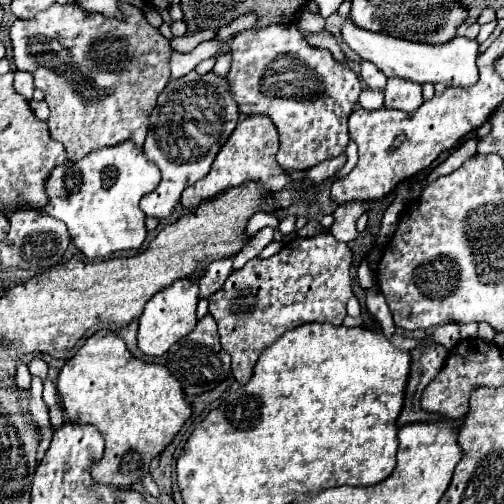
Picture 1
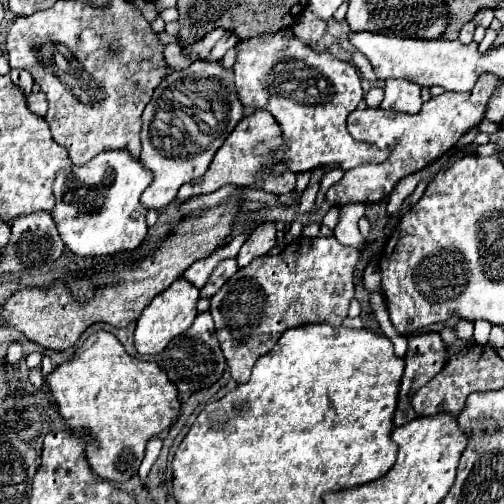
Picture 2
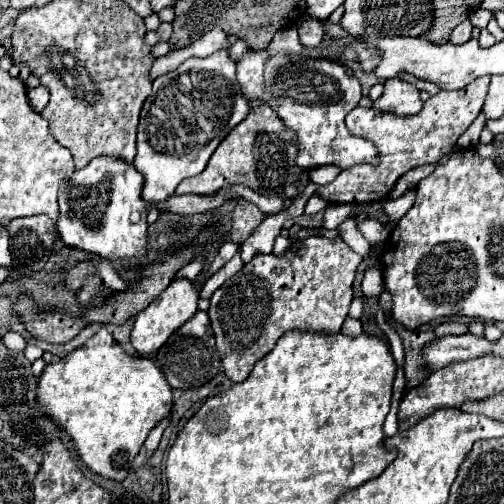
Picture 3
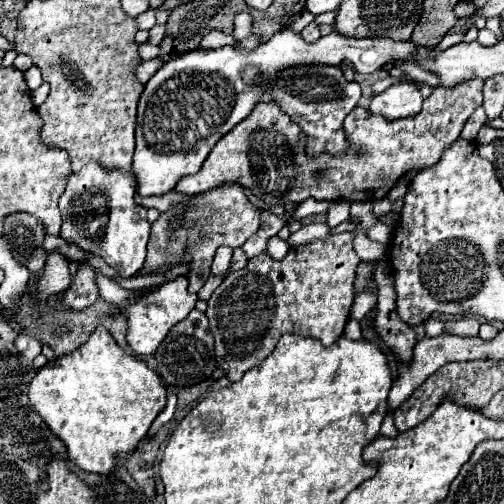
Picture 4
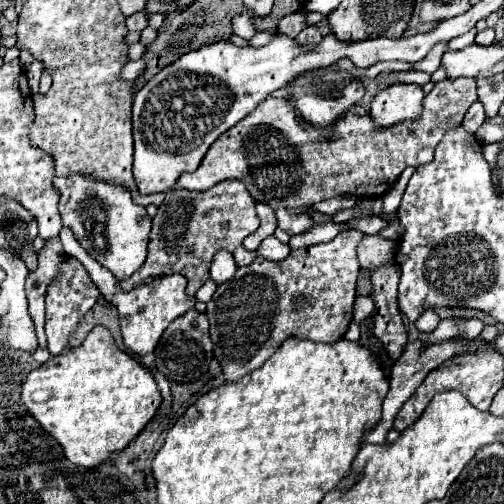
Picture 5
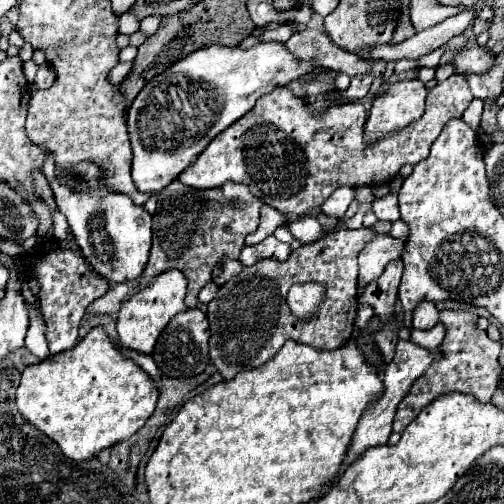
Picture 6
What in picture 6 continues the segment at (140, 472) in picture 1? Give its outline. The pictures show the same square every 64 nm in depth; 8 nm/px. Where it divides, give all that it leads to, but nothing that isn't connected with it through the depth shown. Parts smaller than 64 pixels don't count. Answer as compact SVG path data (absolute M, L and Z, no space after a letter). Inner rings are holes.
M102 326L92 328L68 352L60 352L56 356L42 360L40 364L28 366L22 374L16 392L16 404L22 416L38 430L42 430L46 436L50 436L62 448L64 456L76 462L92 460L98 456L98 452L128 440L152 416L156 402L158 402L158 390L154 380L136 362L120 354L120 350L114 346L114 342L110 340L110 336Z

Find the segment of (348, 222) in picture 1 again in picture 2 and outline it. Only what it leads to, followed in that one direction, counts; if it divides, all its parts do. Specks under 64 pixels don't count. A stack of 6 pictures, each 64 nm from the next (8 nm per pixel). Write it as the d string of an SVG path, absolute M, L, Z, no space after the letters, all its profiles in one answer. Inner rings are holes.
M356 202L356 204L344 204L340 206L340 220L334 228L334 238L340 244L346 246L354 246L354 248L362 248L364 246L364 238L358 230L358 220L364 216L364 204Z

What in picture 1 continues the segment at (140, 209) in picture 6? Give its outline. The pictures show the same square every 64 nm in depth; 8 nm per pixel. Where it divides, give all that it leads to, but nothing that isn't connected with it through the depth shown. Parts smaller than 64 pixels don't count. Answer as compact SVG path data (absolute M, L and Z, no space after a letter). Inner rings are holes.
M132 140L116 146L100 148L82 160L66 160L56 166L46 178L48 204L36 208L62 220L68 226L72 242L88 258L104 258L116 250L138 250L146 238L144 212L140 210L142 196L150 194L160 182L160 170L144 156Z

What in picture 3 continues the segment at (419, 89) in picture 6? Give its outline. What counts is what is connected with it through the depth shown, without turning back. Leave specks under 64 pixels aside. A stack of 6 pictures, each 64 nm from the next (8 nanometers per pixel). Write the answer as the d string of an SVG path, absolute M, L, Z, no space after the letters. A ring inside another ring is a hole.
M392 78L384 84L384 94L378 98L372 108L378 108L382 112L392 112L396 116L412 116L422 110L420 90L400 78Z

